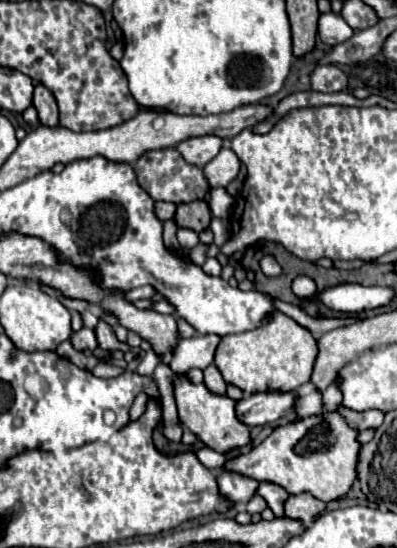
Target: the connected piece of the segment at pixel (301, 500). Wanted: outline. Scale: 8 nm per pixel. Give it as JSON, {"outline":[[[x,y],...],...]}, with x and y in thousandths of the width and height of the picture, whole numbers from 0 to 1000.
{"outline":[[[778,900],[733,903],[718,918],[718,940],[728,947],[753,951],[763,962],[778,962],[793,951],[793,943],[804,943],[814,932],[819,932],[819,918]]]}

